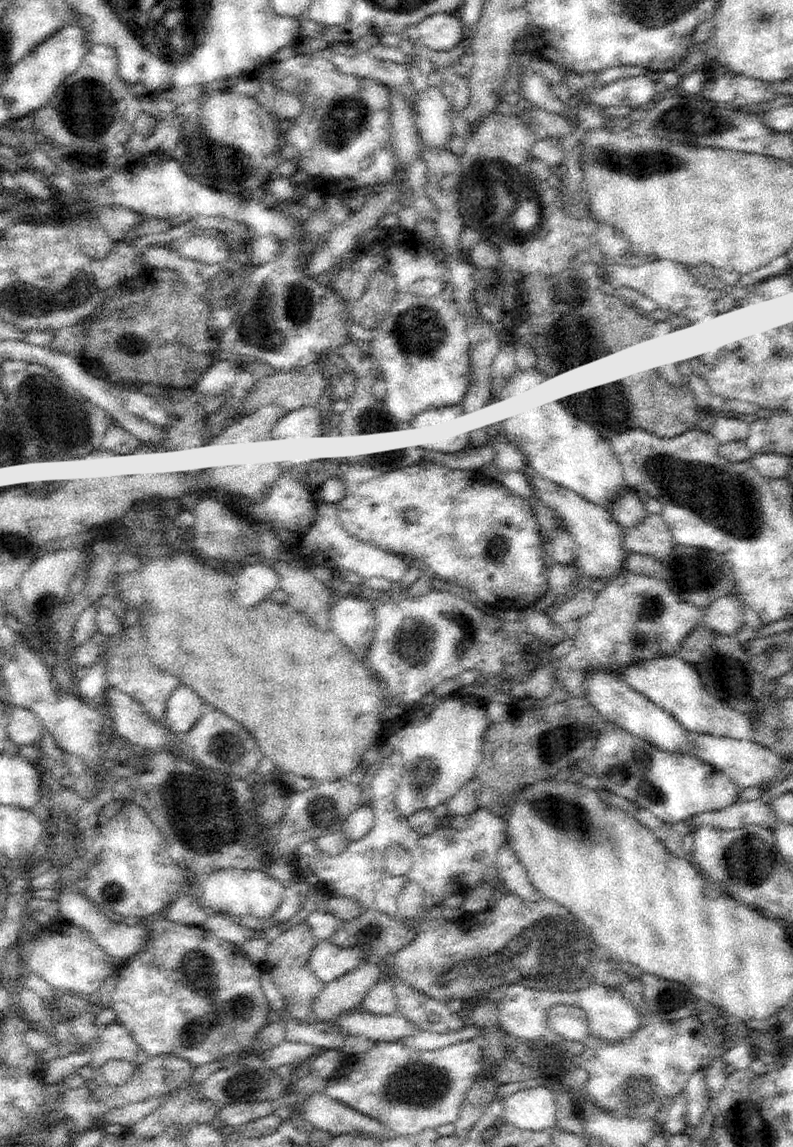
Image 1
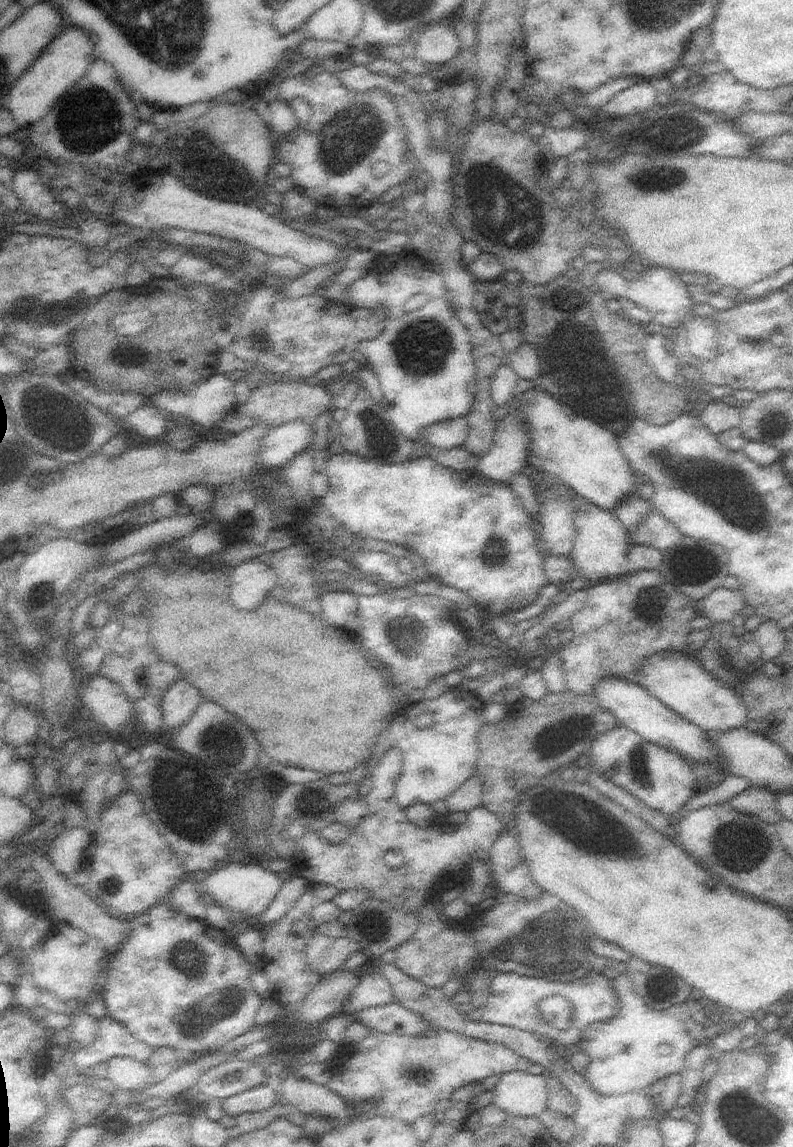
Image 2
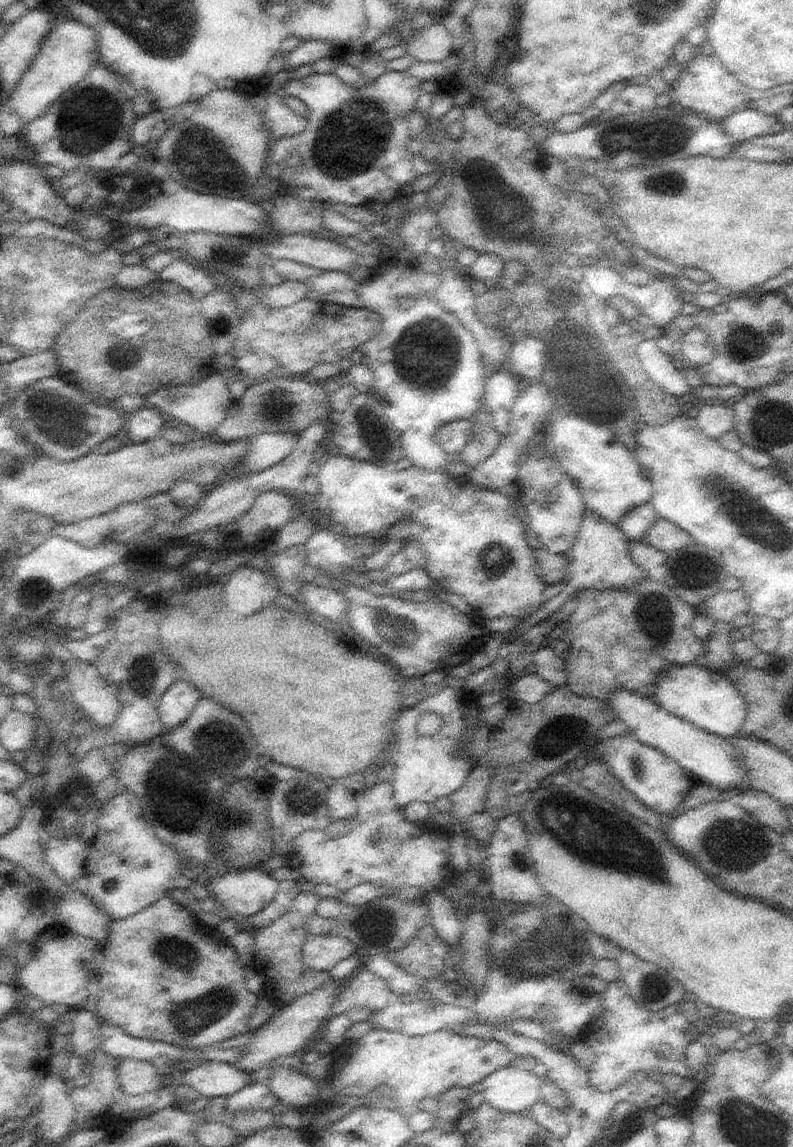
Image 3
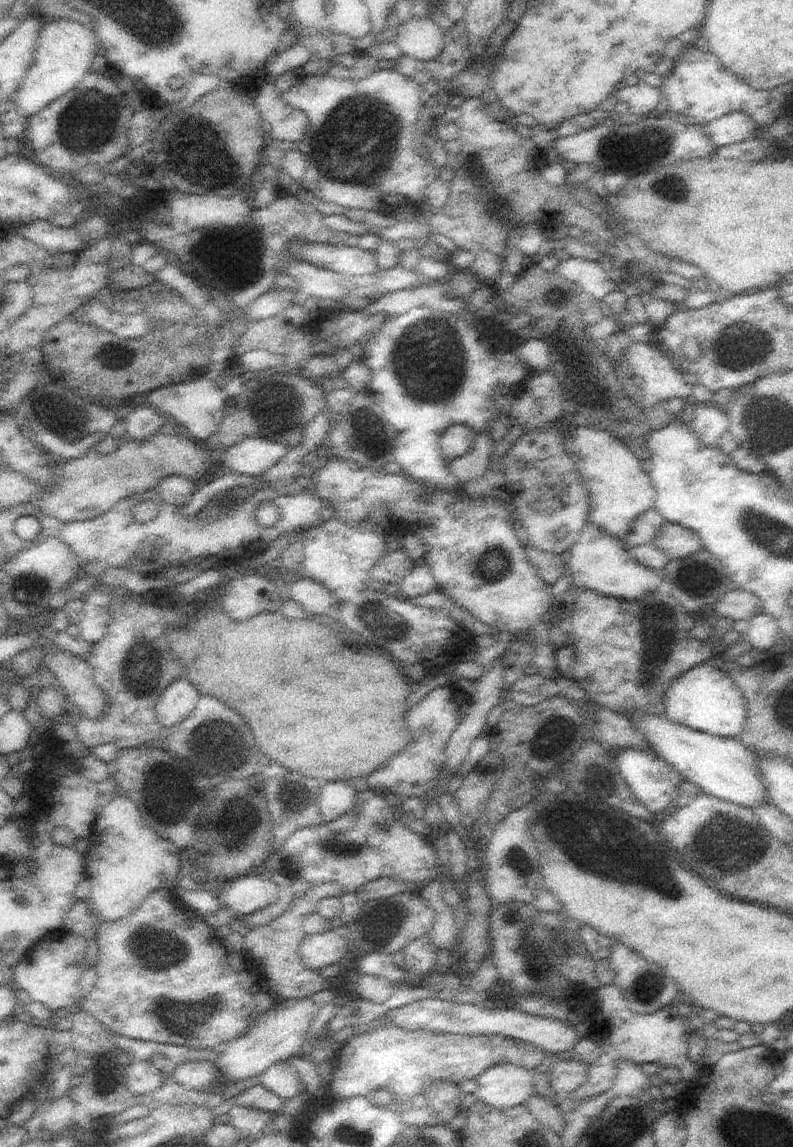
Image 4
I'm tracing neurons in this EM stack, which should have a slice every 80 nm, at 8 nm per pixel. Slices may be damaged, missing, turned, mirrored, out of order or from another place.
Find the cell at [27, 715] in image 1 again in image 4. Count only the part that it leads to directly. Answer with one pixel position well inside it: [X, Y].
[12, 734]

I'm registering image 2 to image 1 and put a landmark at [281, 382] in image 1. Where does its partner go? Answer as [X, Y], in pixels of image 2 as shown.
[283, 393]

